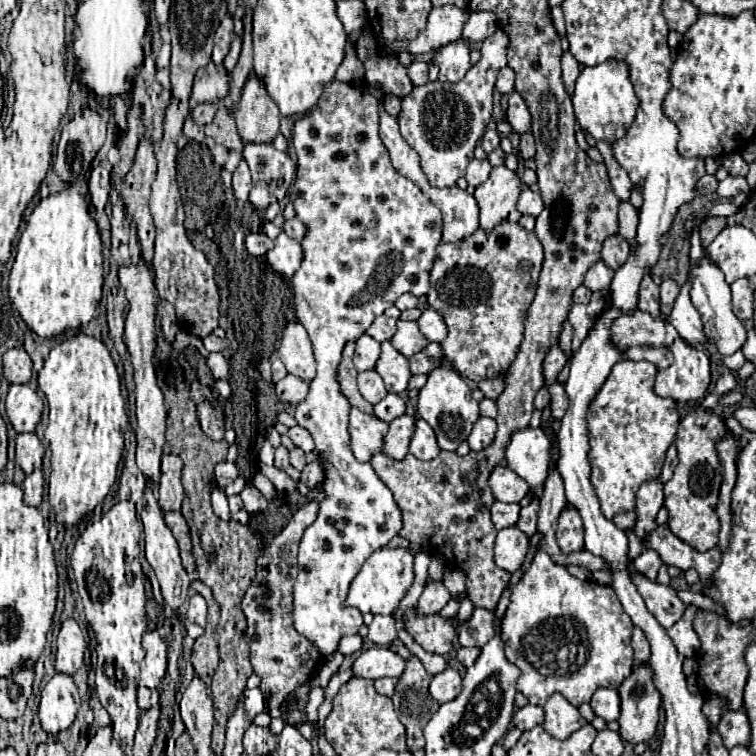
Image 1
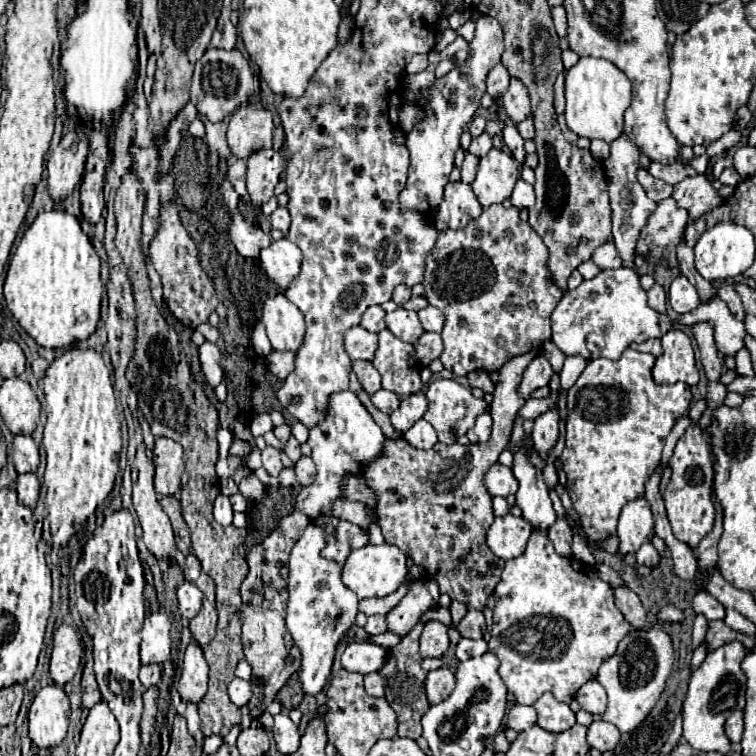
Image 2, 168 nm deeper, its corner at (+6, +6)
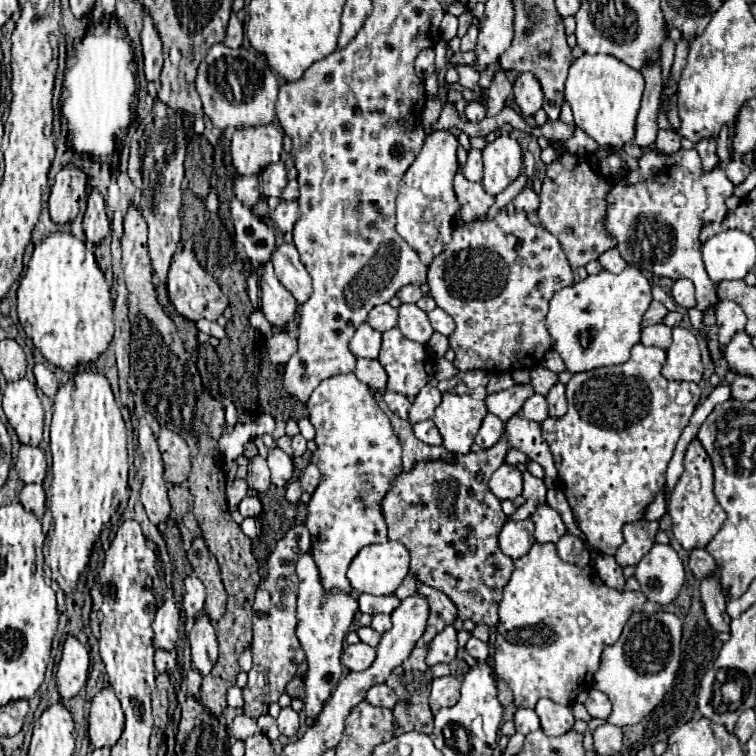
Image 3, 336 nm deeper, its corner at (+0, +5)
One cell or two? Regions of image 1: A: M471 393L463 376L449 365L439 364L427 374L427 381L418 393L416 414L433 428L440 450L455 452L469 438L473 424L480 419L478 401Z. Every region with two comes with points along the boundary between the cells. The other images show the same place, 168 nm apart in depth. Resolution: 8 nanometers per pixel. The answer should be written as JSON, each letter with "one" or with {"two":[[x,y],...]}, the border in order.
{"A":"one"}

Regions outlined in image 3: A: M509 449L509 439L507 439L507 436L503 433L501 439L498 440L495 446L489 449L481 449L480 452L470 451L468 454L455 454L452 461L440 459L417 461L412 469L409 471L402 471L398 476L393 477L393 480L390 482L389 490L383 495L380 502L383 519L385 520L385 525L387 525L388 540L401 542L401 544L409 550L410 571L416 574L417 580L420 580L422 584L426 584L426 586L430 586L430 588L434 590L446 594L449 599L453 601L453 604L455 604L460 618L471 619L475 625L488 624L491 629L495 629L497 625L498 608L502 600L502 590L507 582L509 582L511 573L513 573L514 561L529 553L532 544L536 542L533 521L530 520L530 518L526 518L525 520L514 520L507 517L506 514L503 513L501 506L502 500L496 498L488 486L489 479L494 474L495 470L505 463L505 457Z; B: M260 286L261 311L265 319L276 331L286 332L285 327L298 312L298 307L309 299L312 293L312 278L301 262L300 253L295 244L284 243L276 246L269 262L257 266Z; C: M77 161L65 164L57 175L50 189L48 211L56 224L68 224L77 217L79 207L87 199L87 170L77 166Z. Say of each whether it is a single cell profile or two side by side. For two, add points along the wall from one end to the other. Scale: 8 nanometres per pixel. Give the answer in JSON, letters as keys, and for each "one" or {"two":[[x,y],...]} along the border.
{"A":{"two":[[509,518],[502,525],[497,536],[497,542],[500,549],[514,560]]},"B":{"two":[[271,261],[276,278],[294,297],[298,306]]},"C":"one"}

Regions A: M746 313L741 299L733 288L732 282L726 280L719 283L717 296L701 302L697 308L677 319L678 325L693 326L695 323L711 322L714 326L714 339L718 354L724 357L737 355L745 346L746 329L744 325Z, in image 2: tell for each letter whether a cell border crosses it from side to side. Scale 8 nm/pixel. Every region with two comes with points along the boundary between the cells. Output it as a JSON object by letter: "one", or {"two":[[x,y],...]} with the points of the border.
{"A":{"two":[[716,296],[724,302],[728,310],[736,318],[743,322]]}}

